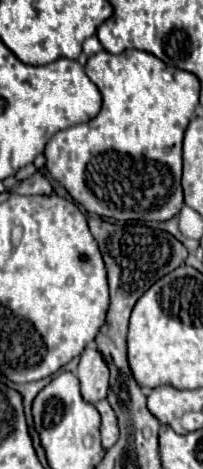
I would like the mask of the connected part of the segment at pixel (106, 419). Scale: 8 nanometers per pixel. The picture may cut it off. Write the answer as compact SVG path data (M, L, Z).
M100 400L94 404L96 410L100 412L102 416L102 426L100 426L100 434L102 434L102 446L104 450L112 448L118 440L118 424L116 424L116 416L114 416L114 410L110 408L110 404L106 400Z

